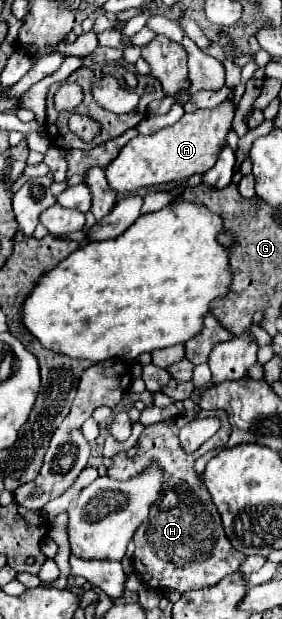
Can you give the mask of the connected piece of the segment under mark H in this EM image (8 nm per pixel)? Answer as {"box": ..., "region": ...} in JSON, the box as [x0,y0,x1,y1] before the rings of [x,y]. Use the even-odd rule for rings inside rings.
{"box":[109,411,245,593],"region":[[[225,411],[217,413],[221,417],[221,429],[195,453],[185,453],[177,443],[181,425],[177,423],[177,417],[173,417],[169,421],[161,421],[143,429],[139,437],[139,453],[135,455],[135,459],[127,459],[125,453],[113,457],[115,463],[109,469],[109,475],[115,479],[131,479],[131,475],[141,473],[149,463],[157,463],[165,471],[165,487],[161,487],[157,503],[153,503],[153,507],[149,509],[149,517],[133,535],[133,541],[137,545],[133,553],[133,569],[143,575],[145,585],[151,589],[175,589],[179,593],[205,589],[235,573],[245,561],[245,555],[233,549],[229,539],[225,537],[221,517],[211,501],[211,495],[205,489],[201,477],[193,471],[193,463],[197,457],[215,447],[225,447],[231,435]]]}

